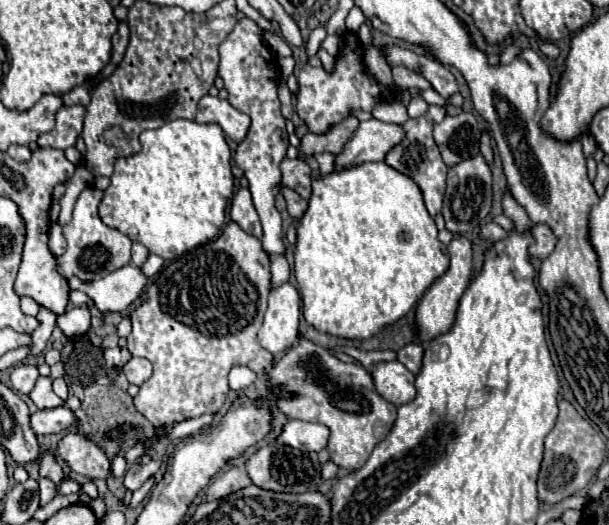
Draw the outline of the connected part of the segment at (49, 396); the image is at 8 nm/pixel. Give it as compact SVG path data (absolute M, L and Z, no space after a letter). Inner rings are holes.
M40 377L36 381L36 387L30 393L30 399L36 403L38 409L54 409L58 405L64 405L64 401L52 391L52 379Z

